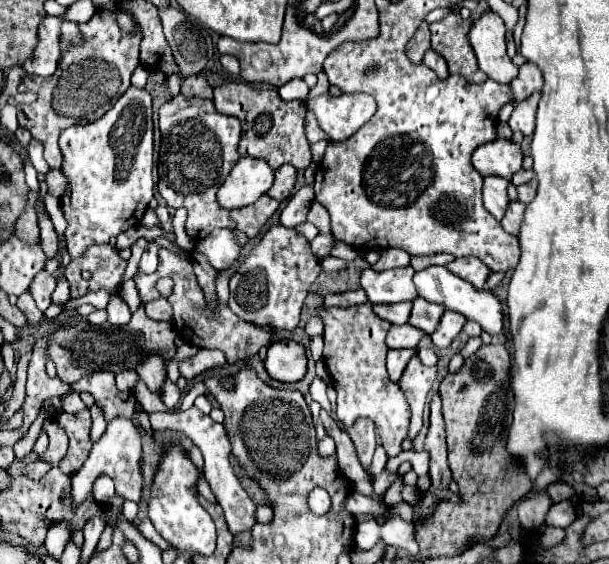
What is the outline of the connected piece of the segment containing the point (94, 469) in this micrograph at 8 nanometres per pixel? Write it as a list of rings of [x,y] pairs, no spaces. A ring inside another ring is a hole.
[[[115,417],[113,421],[107,423],[107,431],[103,433],[103,437],[93,445],[91,455],[87,459],[87,463],[73,475],[73,483],[71,483],[71,501],[73,505],[81,505],[91,493],[93,493],[93,483],[95,479],[105,473],[115,481],[115,491],[129,499],[139,503],[143,497],[143,475],[141,475],[141,433],[137,429],[137,423],[133,419],[125,419],[125,417]]]

